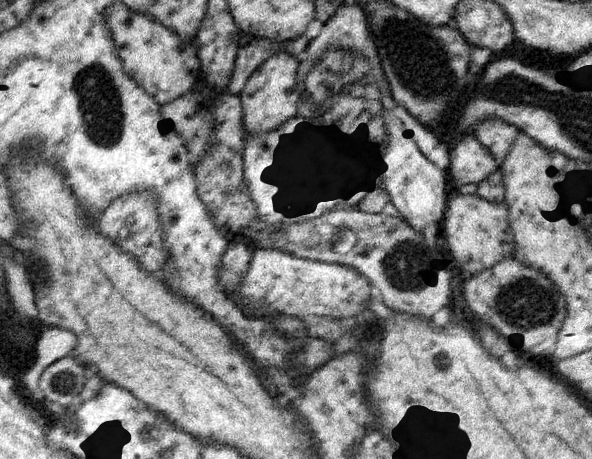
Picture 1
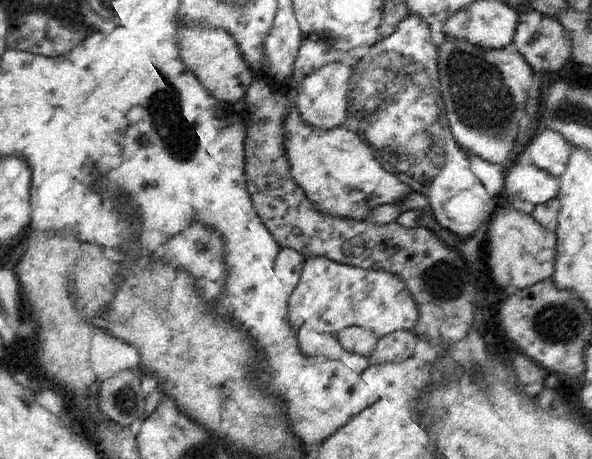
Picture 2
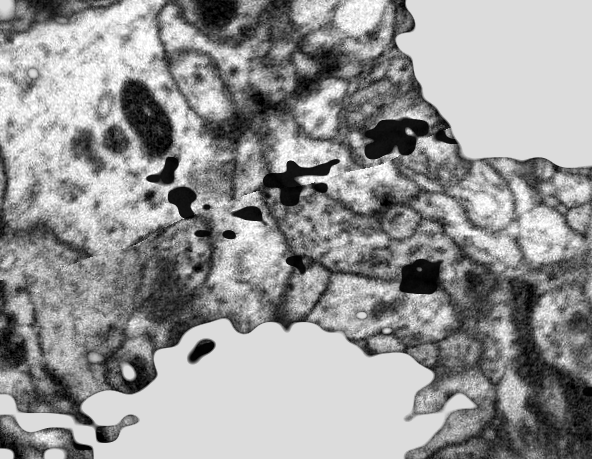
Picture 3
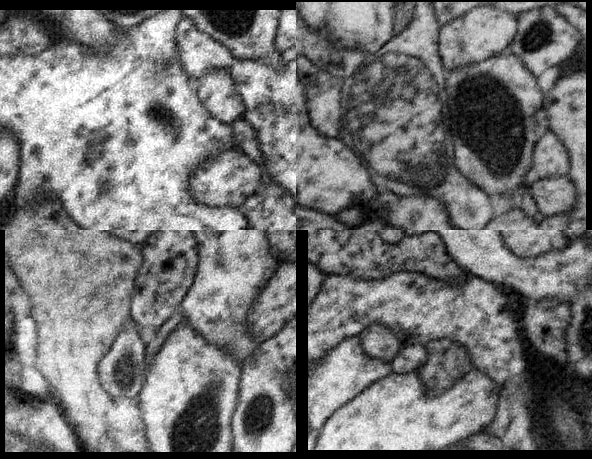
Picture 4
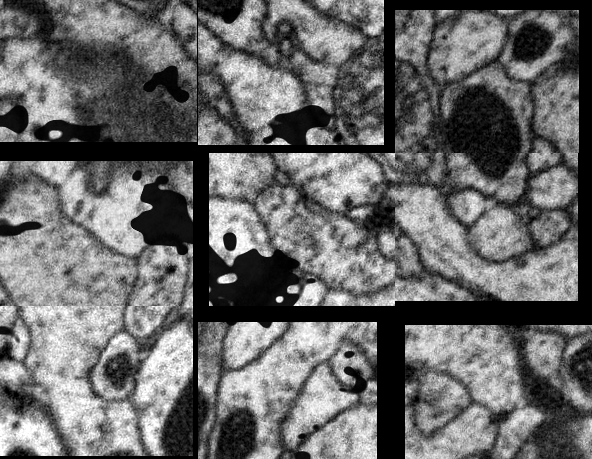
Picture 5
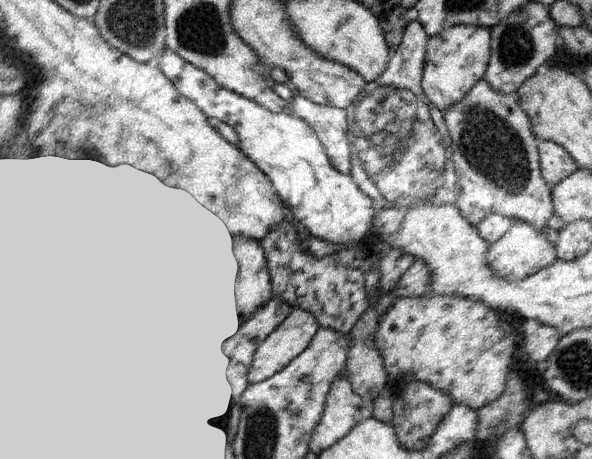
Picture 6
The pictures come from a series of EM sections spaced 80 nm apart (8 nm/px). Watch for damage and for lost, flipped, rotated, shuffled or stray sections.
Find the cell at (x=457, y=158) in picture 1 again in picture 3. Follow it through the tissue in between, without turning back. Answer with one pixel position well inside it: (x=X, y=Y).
(x=573, y=191)

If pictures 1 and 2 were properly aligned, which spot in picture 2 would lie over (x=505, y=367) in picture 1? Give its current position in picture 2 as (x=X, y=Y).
(x=535, y=389)

